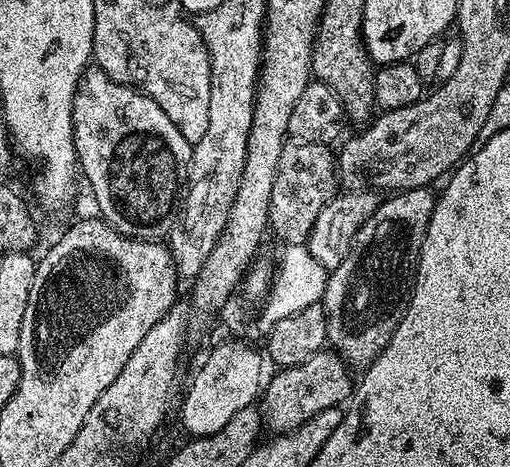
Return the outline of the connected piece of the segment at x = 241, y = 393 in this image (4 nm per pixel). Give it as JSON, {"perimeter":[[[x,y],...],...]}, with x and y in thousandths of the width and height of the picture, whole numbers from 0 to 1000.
{"perimeter":[[[465,724],[425,734],[422,743],[424,756],[386,792],[376,833],[361,848],[361,916],[376,938],[410,934],[435,921],[435,912],[443,912],[467,878],[496,872],[514,839],[510,803],[520,779],[514,762],[510,773],[508,758],[490,739],[476,737]]]}

